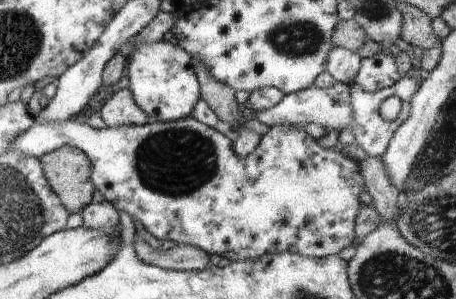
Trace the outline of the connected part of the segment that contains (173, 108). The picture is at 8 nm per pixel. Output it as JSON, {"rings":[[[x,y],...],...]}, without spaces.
{"rings":[[[165,40],[137,44],[128,58],[129,90],[135,104],[149,116],[151,122],[175,122],[192,116],[194,106],[201,99],[200,84],[191,64],[192,57],[179,45]]]}

